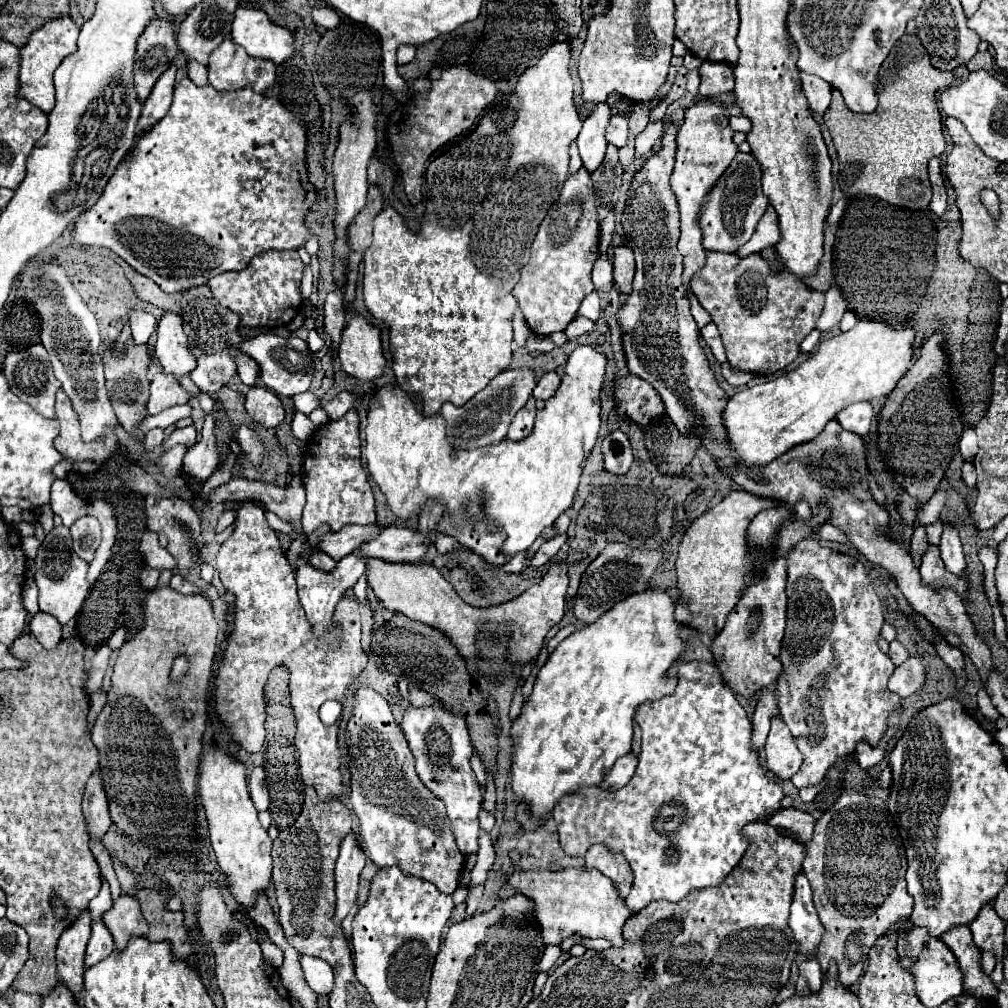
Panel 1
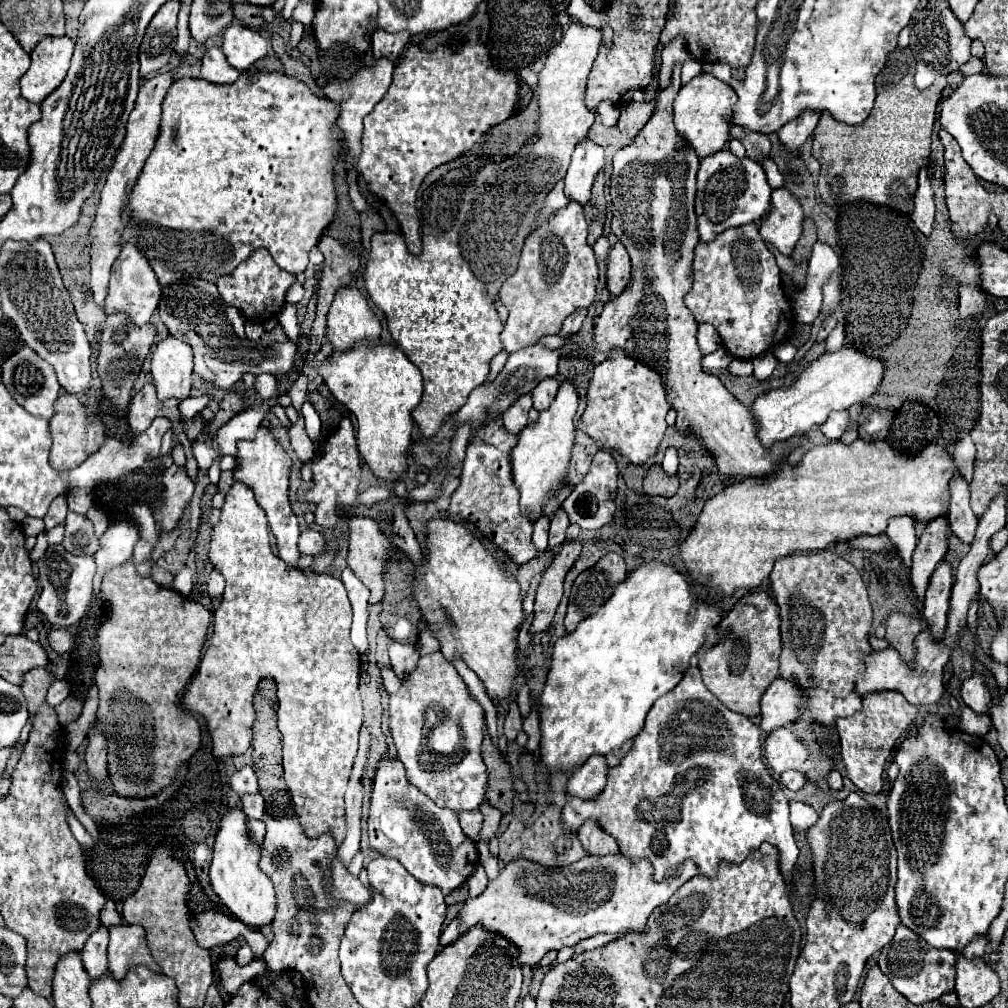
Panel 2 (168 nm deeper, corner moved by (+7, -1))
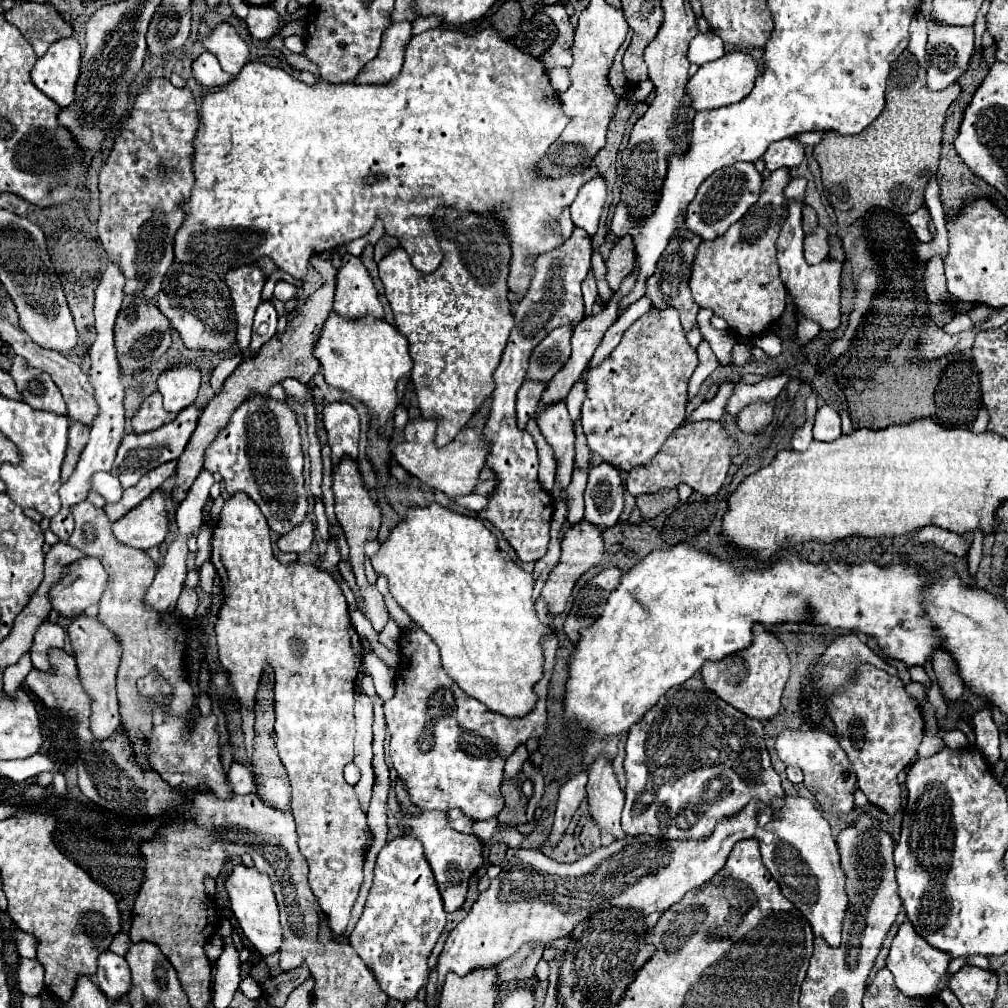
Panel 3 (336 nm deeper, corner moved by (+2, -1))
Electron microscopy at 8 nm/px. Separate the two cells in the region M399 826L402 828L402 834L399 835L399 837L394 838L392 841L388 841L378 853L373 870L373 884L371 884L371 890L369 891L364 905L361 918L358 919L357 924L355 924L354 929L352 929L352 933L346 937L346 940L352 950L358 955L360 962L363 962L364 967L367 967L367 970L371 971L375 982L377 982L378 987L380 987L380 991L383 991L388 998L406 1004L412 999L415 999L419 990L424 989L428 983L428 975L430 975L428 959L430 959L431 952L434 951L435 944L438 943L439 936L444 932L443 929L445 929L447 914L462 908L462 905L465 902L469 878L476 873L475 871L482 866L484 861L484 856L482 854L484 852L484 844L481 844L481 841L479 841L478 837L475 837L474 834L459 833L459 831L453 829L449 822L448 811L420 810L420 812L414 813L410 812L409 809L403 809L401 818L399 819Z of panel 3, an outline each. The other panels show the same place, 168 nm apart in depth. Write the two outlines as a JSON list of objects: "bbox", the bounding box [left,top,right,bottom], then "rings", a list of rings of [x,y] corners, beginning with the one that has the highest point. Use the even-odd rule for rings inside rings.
[{"bbox":[399,809,484,913],"rings":[[[403,809],[399,826],[402,834],[418,839],[422,843],[424,855],[433,871],[445,912],[451,913],[462,908],[468,890],[469,878],[475,874],[484,861],[484,844],[474,834],[459,833],[451,827],[448,811],[422,811],[418,813]]]},{"bbox":[346,834,447,1004],"rings":[[[401,834],[388,841],[378,853],[373,874],[361,918],[346,940],[371,971],[380,991],[406,1004],[428,983],[428,959],[444,932],[447,912],[418,839]]]}]

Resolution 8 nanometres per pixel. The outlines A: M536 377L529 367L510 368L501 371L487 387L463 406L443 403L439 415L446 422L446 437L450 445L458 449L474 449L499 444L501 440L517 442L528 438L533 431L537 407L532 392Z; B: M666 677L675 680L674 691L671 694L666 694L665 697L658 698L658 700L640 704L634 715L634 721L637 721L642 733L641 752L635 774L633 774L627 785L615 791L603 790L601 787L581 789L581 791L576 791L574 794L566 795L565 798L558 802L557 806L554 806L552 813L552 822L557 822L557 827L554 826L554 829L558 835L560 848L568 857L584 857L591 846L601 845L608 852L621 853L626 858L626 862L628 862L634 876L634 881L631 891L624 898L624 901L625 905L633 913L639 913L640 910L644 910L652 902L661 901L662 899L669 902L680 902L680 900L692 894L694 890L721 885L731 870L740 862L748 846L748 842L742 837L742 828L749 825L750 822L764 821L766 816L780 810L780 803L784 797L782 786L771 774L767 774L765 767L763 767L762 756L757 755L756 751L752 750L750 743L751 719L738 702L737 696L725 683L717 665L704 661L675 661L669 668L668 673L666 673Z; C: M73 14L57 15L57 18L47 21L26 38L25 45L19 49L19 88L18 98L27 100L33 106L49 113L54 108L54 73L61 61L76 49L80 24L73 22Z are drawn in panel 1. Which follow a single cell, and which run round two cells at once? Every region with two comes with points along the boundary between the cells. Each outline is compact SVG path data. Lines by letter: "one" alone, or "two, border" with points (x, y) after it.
A: two, border (531, 394), (514, 414), (506, 431), (506, 439)
B: one
C: one

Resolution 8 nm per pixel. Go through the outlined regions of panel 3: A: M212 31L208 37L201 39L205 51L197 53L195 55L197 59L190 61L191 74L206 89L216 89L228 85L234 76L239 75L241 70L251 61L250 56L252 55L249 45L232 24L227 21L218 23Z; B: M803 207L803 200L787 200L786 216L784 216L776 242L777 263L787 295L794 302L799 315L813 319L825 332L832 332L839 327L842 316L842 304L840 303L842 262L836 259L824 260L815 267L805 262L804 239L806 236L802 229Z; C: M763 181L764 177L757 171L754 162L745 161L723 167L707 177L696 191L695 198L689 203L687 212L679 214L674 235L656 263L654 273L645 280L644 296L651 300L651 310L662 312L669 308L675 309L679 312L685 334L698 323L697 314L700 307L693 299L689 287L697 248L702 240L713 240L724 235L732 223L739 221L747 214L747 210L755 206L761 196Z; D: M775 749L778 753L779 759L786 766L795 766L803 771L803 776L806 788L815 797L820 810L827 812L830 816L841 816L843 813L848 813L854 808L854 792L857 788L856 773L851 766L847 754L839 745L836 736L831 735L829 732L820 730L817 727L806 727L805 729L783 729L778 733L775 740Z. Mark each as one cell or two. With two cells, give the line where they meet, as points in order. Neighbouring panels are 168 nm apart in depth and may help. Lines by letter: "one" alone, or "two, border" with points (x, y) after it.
A: two, border (205, 50), (210, 51), (216, 57), (220, 66), (233, 76)
B: one
C: two, border (685, 213), (686, 225), (702, 239)
D: one

